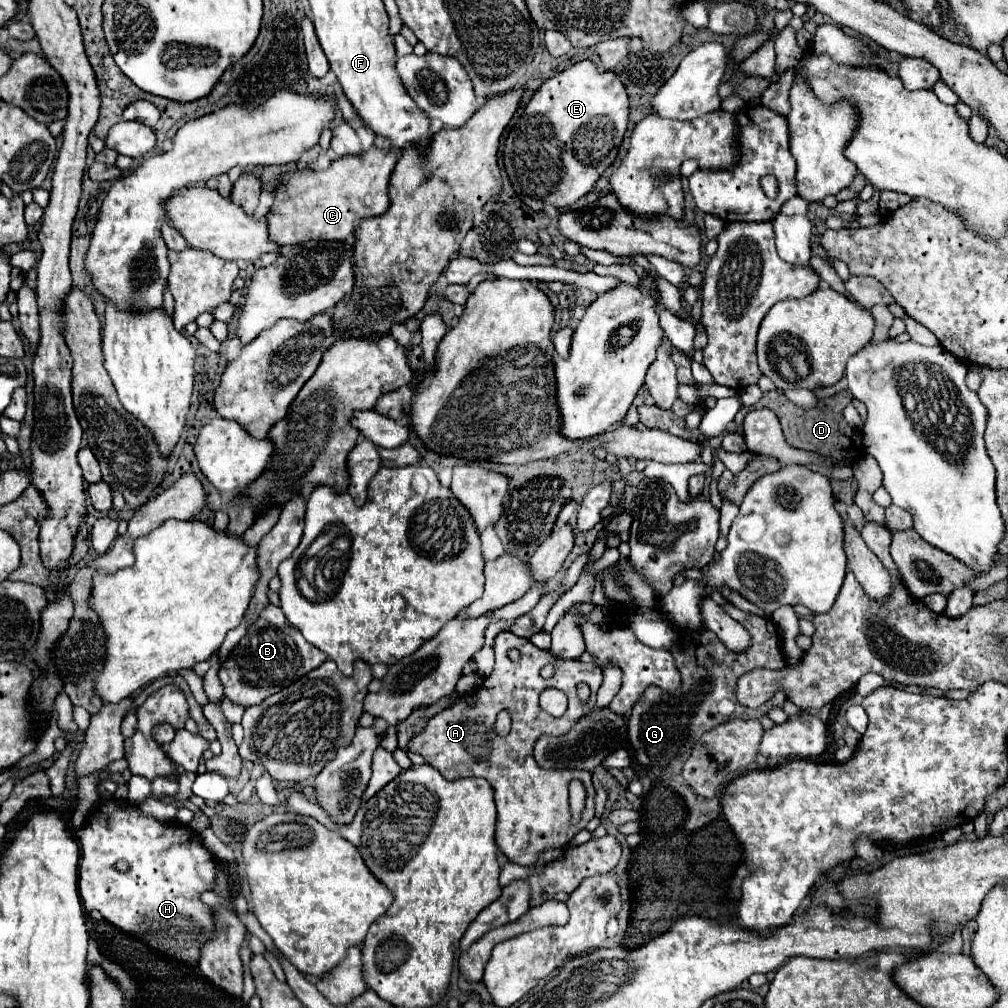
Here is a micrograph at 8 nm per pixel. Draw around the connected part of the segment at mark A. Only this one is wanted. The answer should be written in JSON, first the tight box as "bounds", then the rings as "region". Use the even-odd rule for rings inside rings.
{"bounds":[407,631,601,865],"region":[[[503,631],[495,637],[495,667],[491,675],[483,677],[481,685],[473,691],[477,703],[467,705],[465,701],[457,701],[441,713],[427,719],[427,725],[421,733],[413,735],[407,743],[407,749],[419,753],[431,767],[439,769],[439,773],[447,779],[459,777],[483,777],[495,789],[497,803],[497,831],[495,841],[497,847],[505,853],[505,857],[519,865],[531,865],[539,857],[541,851],[549,847],[563,847],[569,843],[595,815],[595,789],[591,783],[589,771],[575,769],[543,769],[533,759],[533,745],[539,735],[565,735],[585,713],[593,711],[597,689],[601,685],[601,667],[593,663],[583,663],[579,659],[551,659],[551,653],[535,647],[529,639],[521,639],[511,631]],[[507,649],[521,649],[521,661],[511,663],[507,659]],[[545,665],[555,667],[555,675],[551,679],[543,679],[539,675]],[[577,683],[587,683],[591,687],[591,697],[587,703],[579,703],[577,699]],[[545,687],[555,687],[569,697],[569,709],[561,717],[551,717],[539,707],[539,693]],[[509,709],[513,725],[509,735],[501,737],[495,731],[497,713]],[[571,779],[581,779],[587,787],[587,799],[591,803],[585,805],[583,817],[577,825],[571,825],[569,815],[569,793],[567,785]]]}

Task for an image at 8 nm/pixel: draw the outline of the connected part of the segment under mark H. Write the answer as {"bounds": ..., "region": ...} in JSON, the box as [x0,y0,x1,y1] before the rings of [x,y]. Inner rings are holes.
{"bounds":[79,801,215,963],"region":[[[99,801],[91,813],[91,823],[81,827],[81,867],[79,867],[79,895],[83,907],[89,913],[97,909],[115,927],[133,933],[137,939],[159,949],[167,957],[197,963],[199,949],[203,941],[213,933],[211,909],[201,903],[199,893],[209,891],[215,883],[213,855],[203,847],[199,834],[187,826],[174,822],[161,822],[143,817],[139,809],[119,809],[115,801]],[[117,861],[127,861],[129,871],[119,873],[113,865]]]}

